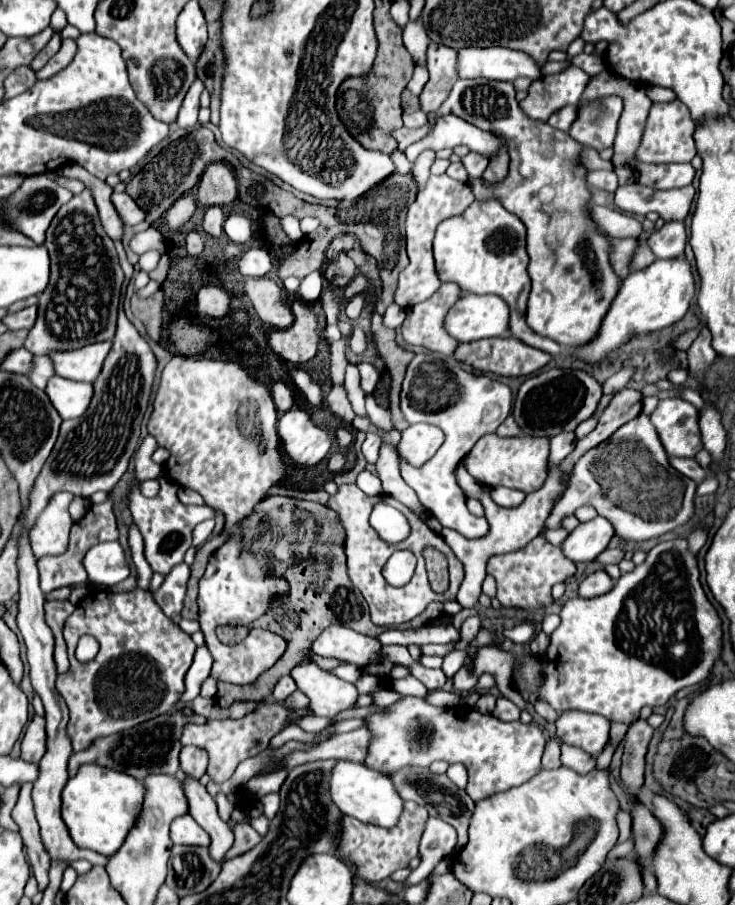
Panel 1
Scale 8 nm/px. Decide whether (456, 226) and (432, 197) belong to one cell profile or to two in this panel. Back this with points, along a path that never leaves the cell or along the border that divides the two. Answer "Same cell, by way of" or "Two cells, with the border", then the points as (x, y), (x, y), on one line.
Two cells, with the border (442, 282), (438, 278), (432, 252), (432, 244), (437, 227), (445, 219), (462, 215), (471, 203), (476, 202)

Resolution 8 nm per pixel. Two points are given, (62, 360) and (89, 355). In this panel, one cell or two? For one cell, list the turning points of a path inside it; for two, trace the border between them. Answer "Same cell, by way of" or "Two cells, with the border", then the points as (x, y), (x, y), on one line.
Same cell, by way of (75, 357)

